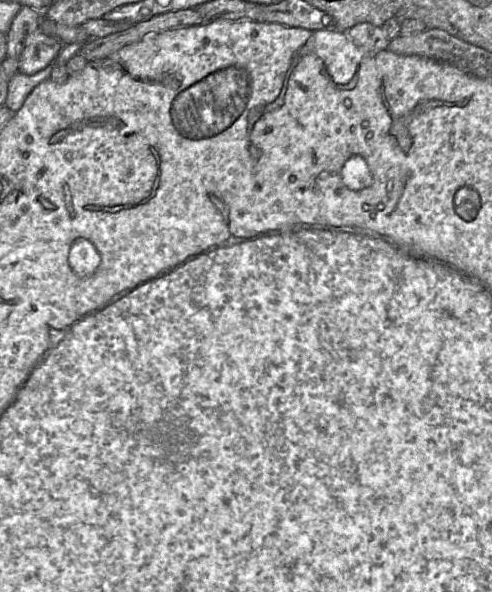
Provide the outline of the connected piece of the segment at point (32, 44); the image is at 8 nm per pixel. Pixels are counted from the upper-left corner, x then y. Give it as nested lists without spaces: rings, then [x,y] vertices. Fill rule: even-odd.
[[[38,30],[27,39],[18,60],[18,72],[36,74],[55,61],[62,46],[57,38]]]

